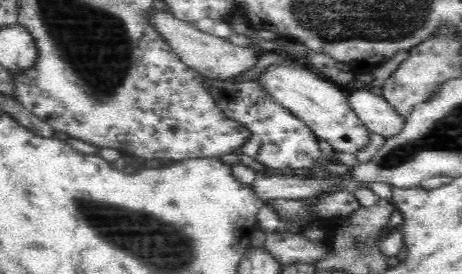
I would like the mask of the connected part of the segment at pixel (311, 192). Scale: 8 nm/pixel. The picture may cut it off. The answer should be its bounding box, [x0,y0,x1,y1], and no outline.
[251,172,339,201]

